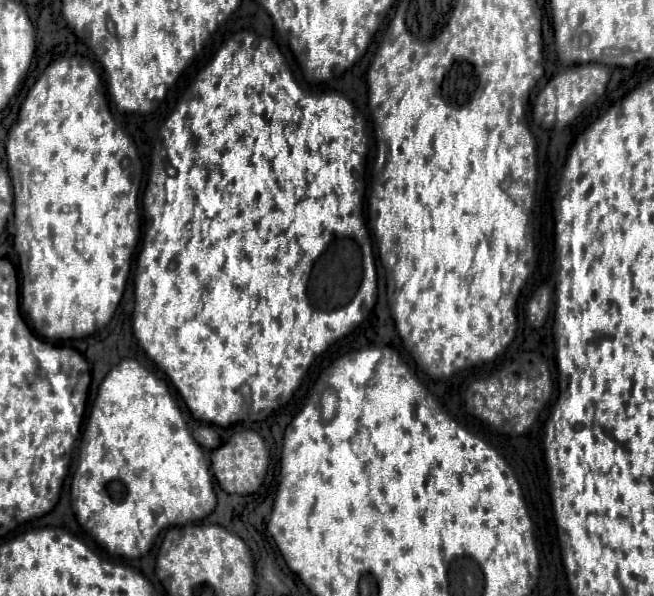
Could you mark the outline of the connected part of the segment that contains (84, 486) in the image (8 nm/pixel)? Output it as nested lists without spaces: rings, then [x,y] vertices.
[[[135,359],[113,367],[99,385],[87,427],[83,431],[79,465],[71,486],[77,521],[111,555],[137,559],[145,555],[157,535],[171,525],[205,519],[215,509],[215,491],[209,461],[191,437],[181,410],[165,381]]]

